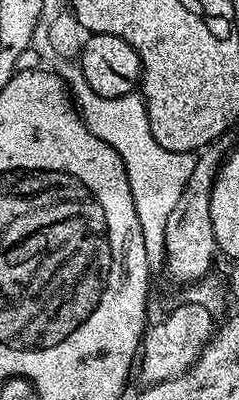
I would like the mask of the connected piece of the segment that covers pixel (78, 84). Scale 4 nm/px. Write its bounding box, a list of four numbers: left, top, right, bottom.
[61,64,196,267]

